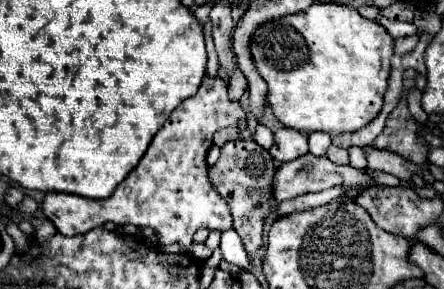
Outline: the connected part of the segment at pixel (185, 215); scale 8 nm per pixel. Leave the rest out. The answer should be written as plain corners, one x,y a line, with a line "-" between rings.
204,78
200,90
196,96
184,100
164,122
164,126
158,130
154,140
150,142
144,158
140,164
128,174
128,178
116,188
116,192
106,200
90,200
84,196
72,196
72,194
46,194
40,210
44,216
56,226
56,230
64,236
78,236
82,232
90,232
96,226
102,226
106,222
114,224
134,224
134,226
150,226
156,230
160,244
174,244
178,242
182,246
182,252
188,252
192,244
192,236
200,226
206,226
210,230
228,230
232,228
232,214
226,204
226,200
212,188
208,180
208,164
206,164
206,152
212,146
212,134
218,128
224,126
240,126
246,128
246,114
238,102
228,100
228,84
220,78

